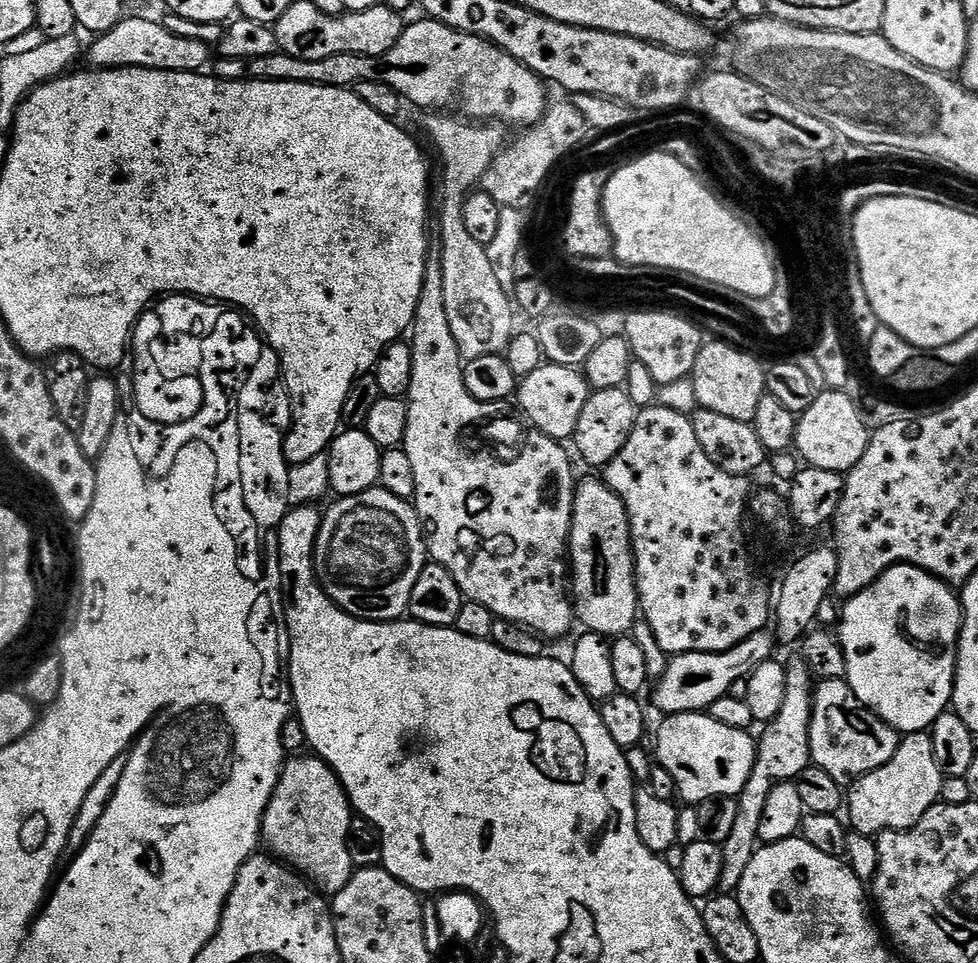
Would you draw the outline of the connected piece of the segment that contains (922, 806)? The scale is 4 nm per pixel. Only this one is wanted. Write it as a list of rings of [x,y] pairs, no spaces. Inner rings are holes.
[[[909,732],[894,750],[894,758],[886,766],[878,766],[870,774],[861,776],[851,785],[846,796],[847,819],[852,819],[851,827],[863,836],[873,838],[881,832],[907,830],[913,828],[940,800],[940,787],[945,776],[940,772],[938,762],[934,762],[934,746],[928,732]]]

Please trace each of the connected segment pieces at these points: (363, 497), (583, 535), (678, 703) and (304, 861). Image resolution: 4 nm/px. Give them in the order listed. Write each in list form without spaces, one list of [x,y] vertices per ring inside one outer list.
[[[374,487],[362,494],[333,499],[328,512],[323,513],[316,539],[316,574],[326,594],[342,610],[359,620],[395,622],[408,611],[414,582],[422,574],[426,563],[424,525],[409,501],[390,494],[382,487]]]
[[[588,476],[579,481],[576,485],[576,493],[574,494],[574,514],[572,515],[572,535],[570,537],[570,592],[574,597],[574,616],[577,621],[580,620],[585,624],[584,628],[589,632],[594,632],[605,638],[615,638],[631,633],[632,625],[638,620],[638,597],[636,594],[636,564],[632,561],[632,531],[628,525],[628,511],[622,502],[622,498],[618,498],[618,494],[614,494],[614,490],[610,490],[603,479]]]
[[[771,631],[756,632],[738,646],[725,652],[687,652],[681,656],[672,656],[665,673],[655,681],[656,693],[652,700],[660,714],[673,712],[704,712],[718,698],[728,695],[730,686],[739,680],[747,680],[751,672],[762,662],[773,659],[772,652],[778,648],[778,640]]]
[[[296,754],[285,763],[280,772],[278,786],[266,810],[262,840],[267,851],[291,866],[301,877],[307,878],[321,893],[335,894],[350,882],[353,874],[348,849],[348,831],[354,819],[354,809],[348,802],[348,795],[334,770],[315,754]]]

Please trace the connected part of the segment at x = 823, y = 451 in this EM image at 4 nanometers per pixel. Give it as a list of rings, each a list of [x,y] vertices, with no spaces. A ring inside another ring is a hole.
[[[844,390],[828,391],[821,391],[815,402],[805,412],[799,413],[794,452],[804,459],[803,463],[809,468],[846,474],[851,468],[858,466],[858,458],[866,454],[870,430],[862,422],[859,413],[861,405],[853,397],[848,396]]]

